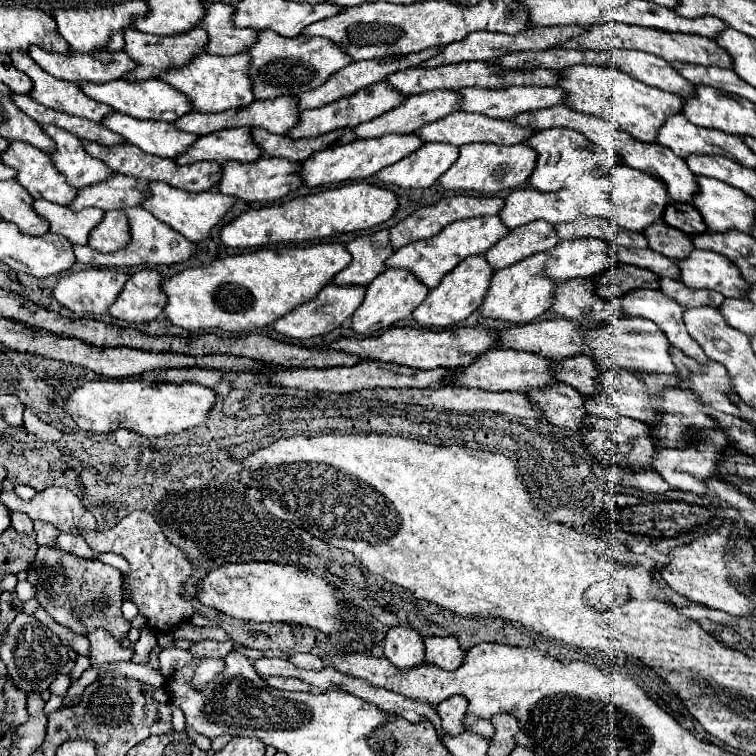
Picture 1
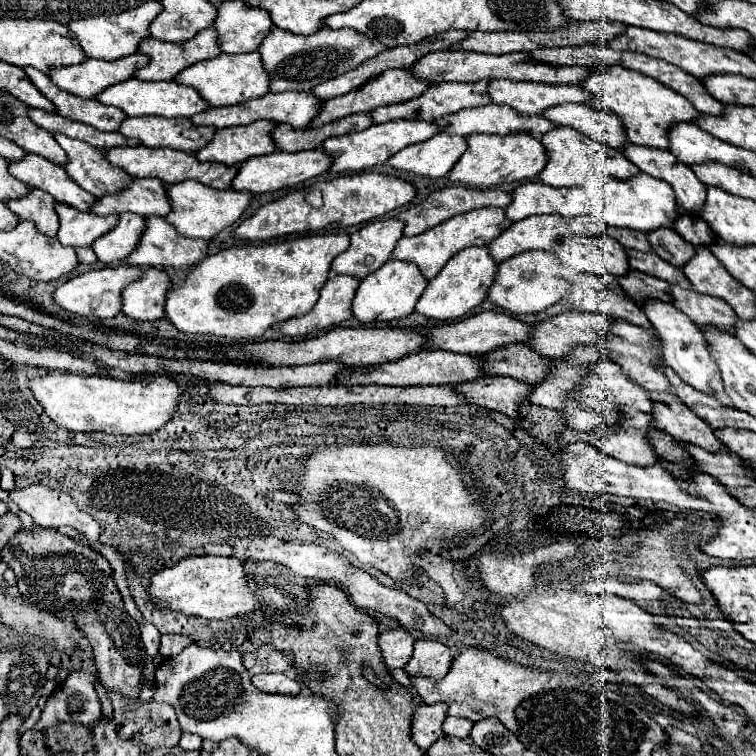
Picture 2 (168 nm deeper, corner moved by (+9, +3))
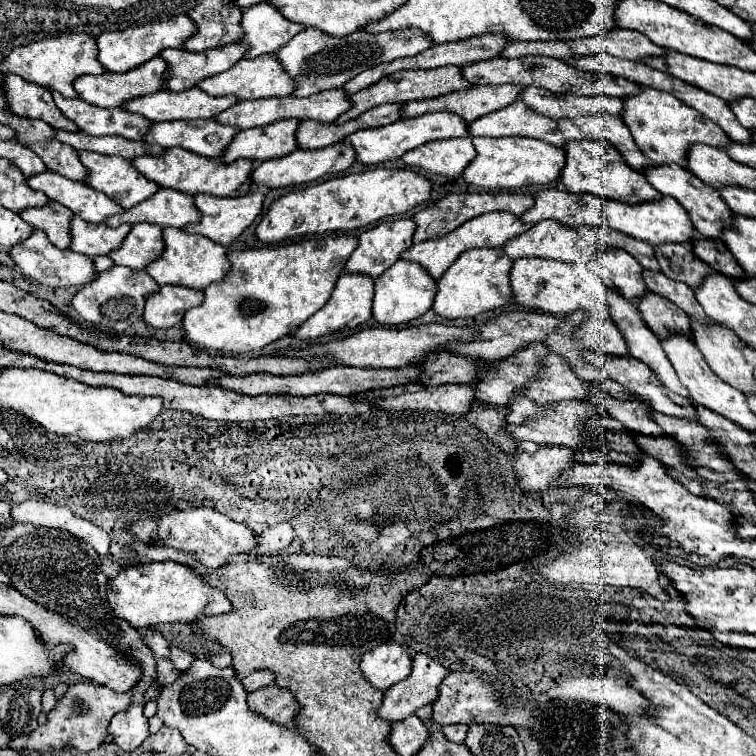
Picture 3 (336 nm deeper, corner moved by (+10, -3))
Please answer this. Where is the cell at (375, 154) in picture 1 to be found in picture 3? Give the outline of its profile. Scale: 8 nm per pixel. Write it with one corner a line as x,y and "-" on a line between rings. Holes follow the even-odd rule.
436,112
436,114
424,114
418,118
408,118
408,120
398,120
394,124
382,126
382,128
370,128
370,130
358,130
346,138
346,144
350,144
356,152
356,162
364,166
372,164
382,164
386,160
398,160
404,152
418,148
426,142
432,140
444,140
444,138
458,138
458,136
468,136
466,122
458,118
456,114
446,114
446,112

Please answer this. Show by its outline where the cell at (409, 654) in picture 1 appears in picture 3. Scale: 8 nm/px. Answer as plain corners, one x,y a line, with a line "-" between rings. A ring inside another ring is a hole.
380,644
362,656
362,674
378,690
388,690
398,680
408,678
412,660
402,644

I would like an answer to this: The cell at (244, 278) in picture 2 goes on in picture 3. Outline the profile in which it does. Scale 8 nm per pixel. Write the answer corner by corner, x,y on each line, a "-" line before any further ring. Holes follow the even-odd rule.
344,234
276,248
230,252
228,274
202,290
204,300
200,306
184,312
182,326
186,338
206,350
242,354
260,350
266,344
292,334
328,302
330,292
356,246
358,238

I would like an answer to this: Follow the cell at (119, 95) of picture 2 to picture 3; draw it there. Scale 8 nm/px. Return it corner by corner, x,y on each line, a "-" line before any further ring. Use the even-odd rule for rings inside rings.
188,88
182,92
158,90
148,96
138,96
128,100
122,108
148,118
150,122
164,120
198,120
198,118
214,118
220,112
228,110
236,104
234,96
214,98
202,92
200,88

